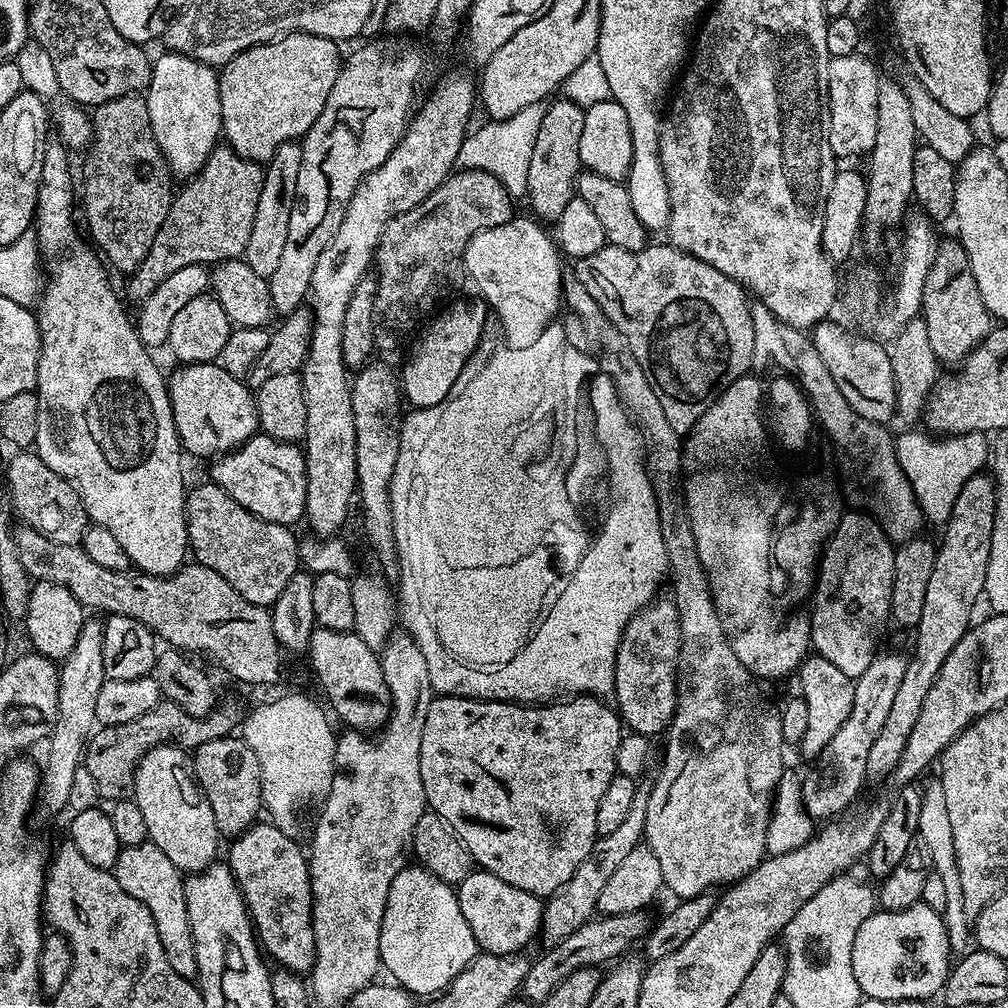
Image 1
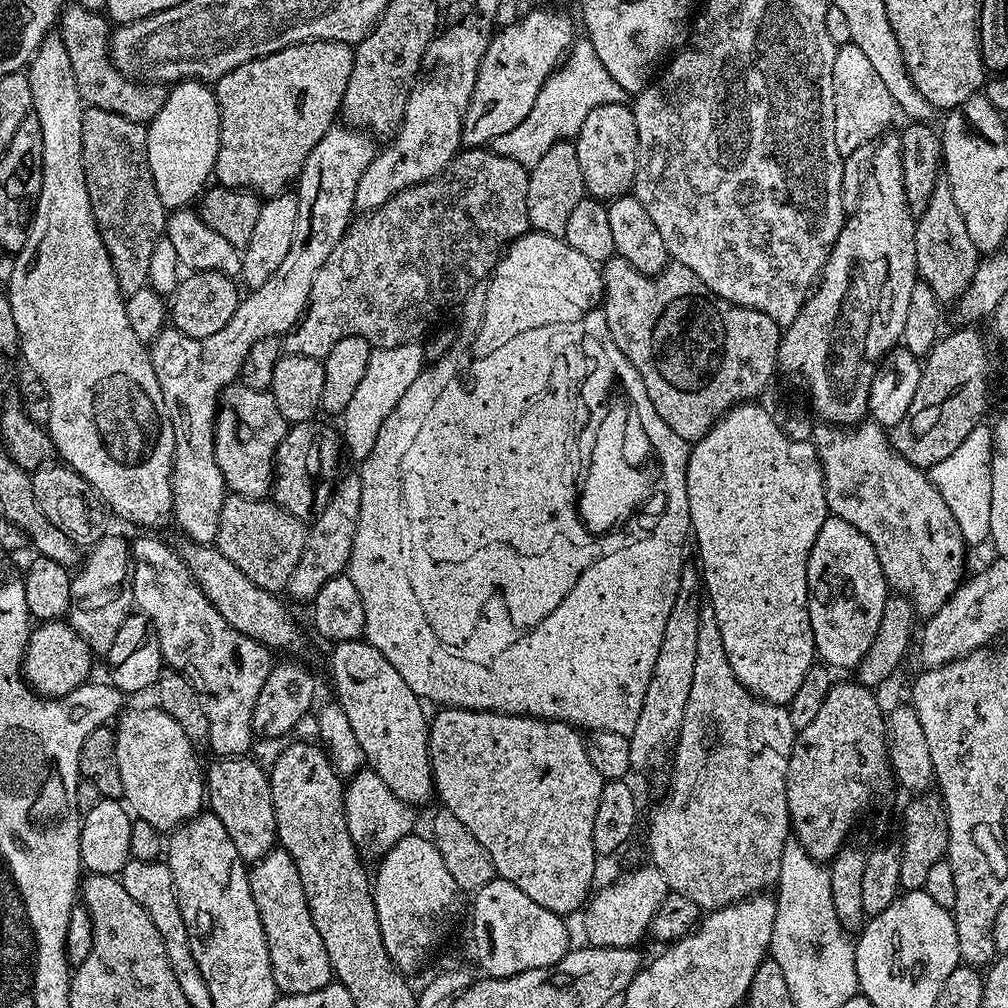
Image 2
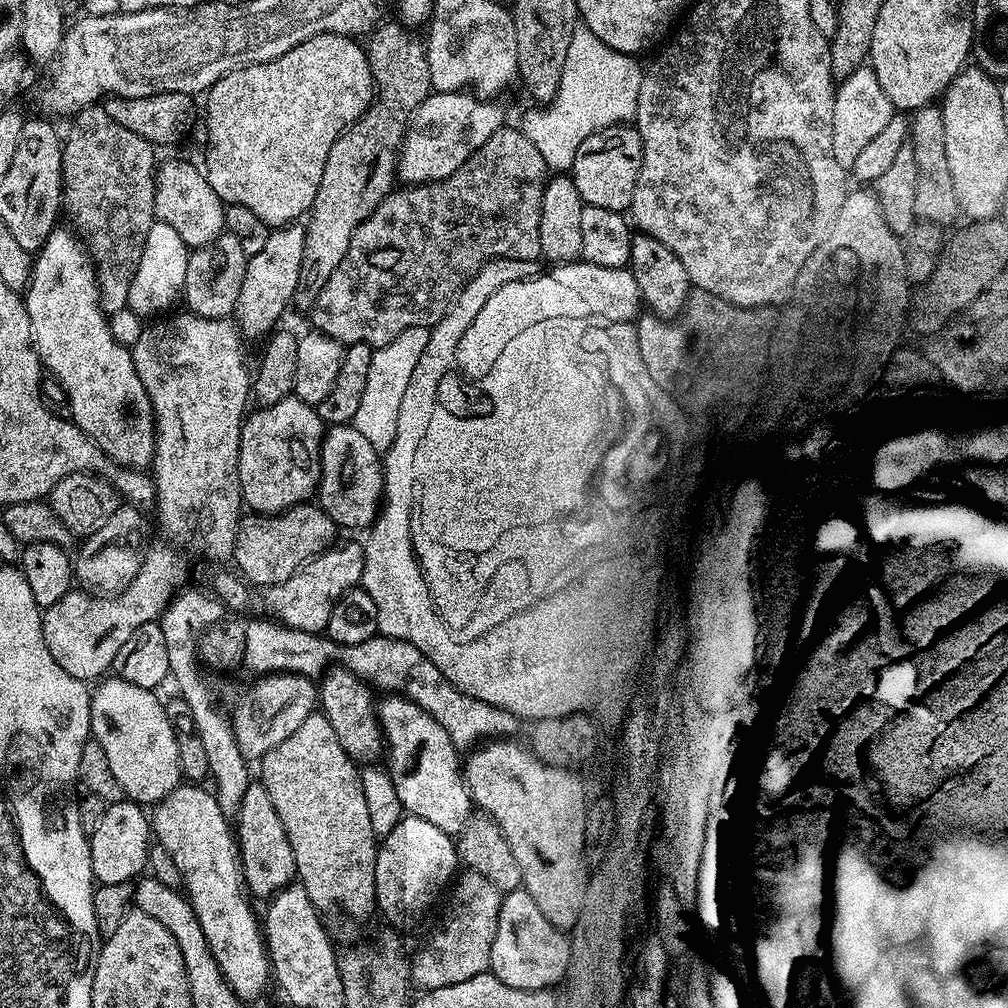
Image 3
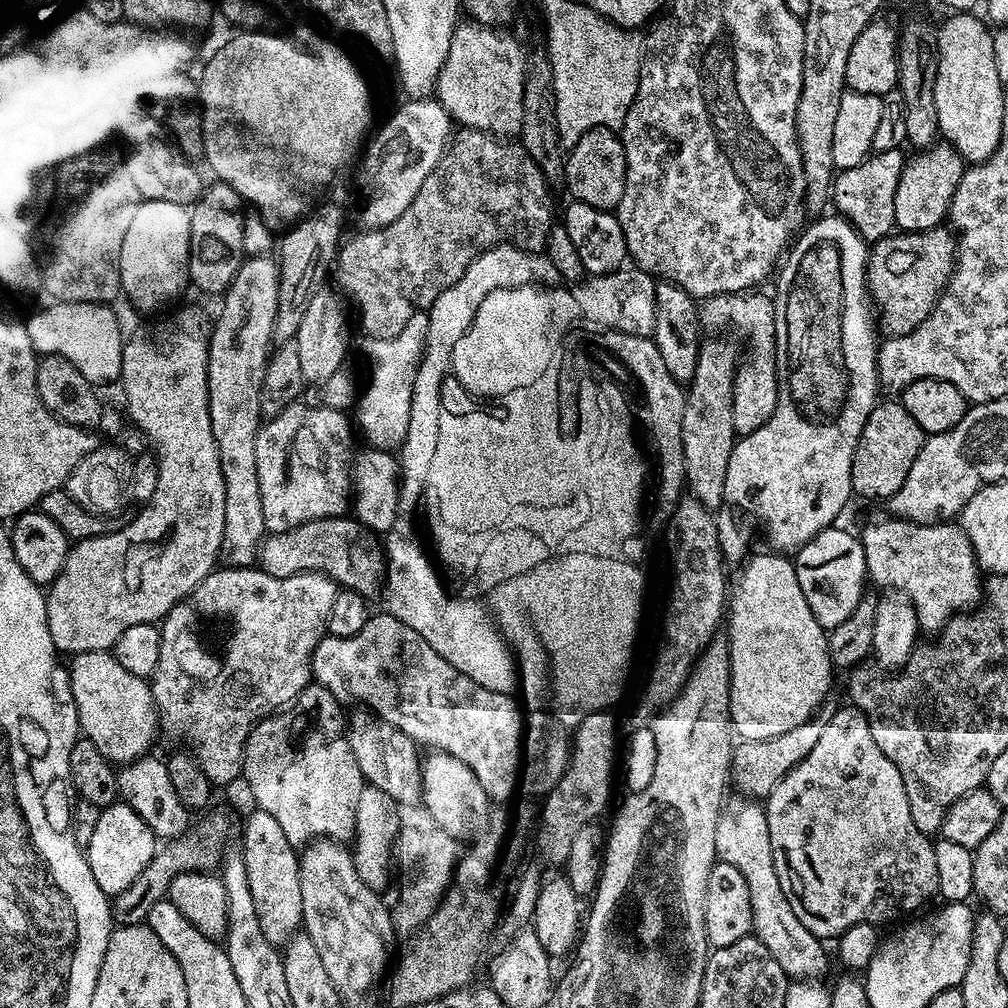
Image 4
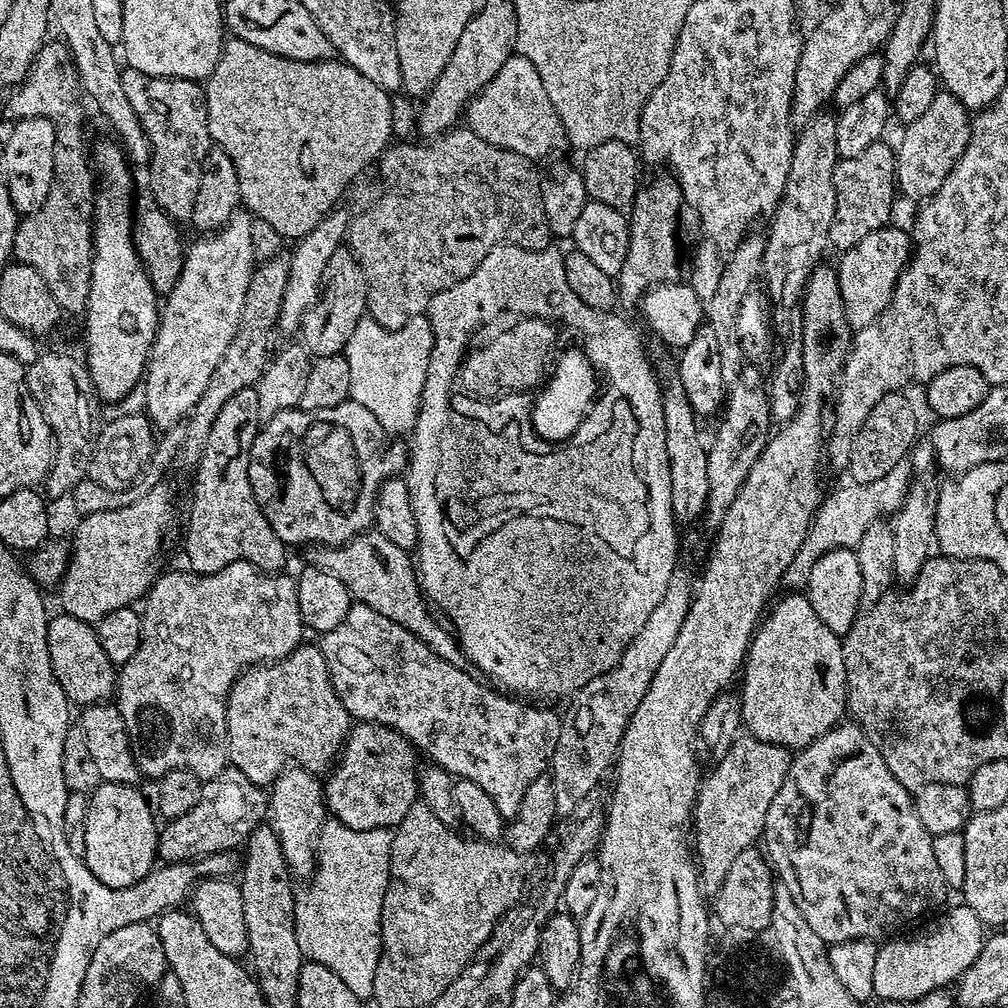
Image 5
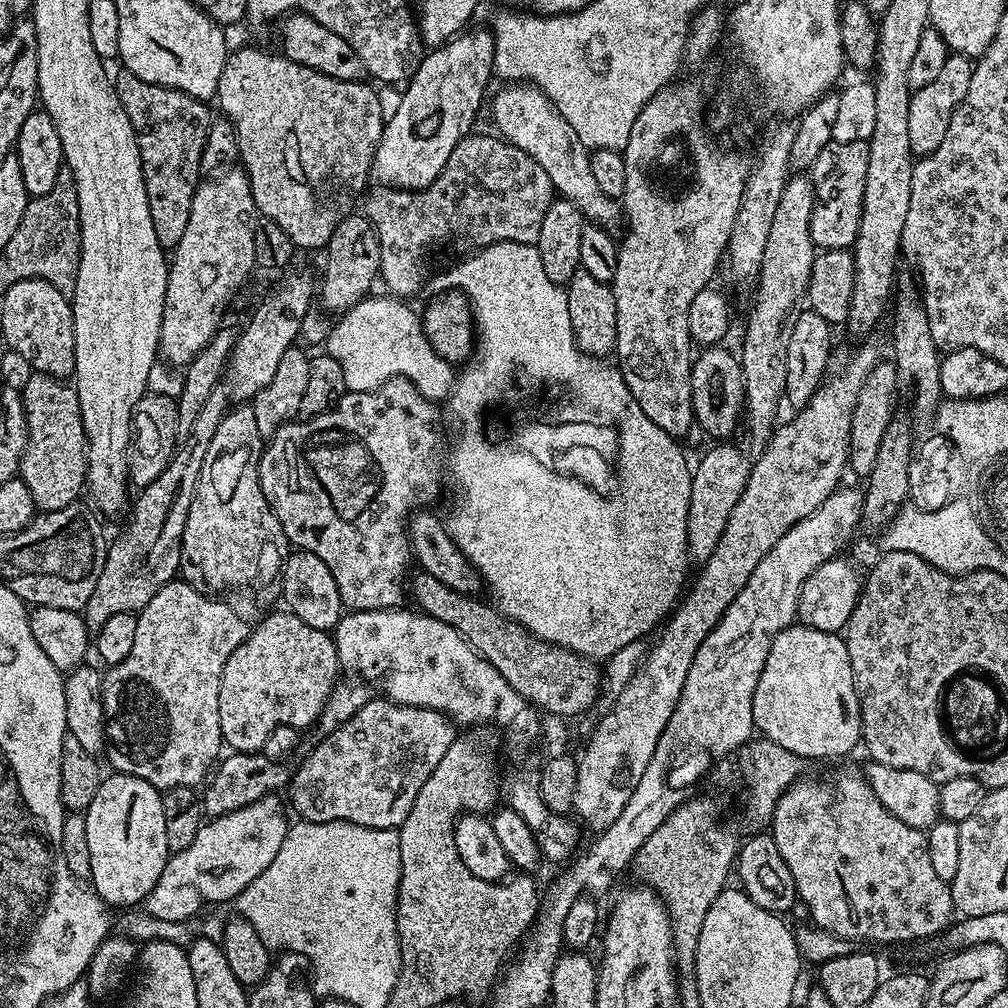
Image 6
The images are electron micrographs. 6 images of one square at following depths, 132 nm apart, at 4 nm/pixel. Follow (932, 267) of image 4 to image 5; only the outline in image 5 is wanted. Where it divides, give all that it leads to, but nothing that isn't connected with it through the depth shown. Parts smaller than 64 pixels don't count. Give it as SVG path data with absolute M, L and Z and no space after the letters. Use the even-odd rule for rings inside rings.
M885 226L866 234L862 242L843 249L840 264L835 265L840 297L844 313L848 319L848 327L855 330L866 326L882 314L888 305L889 298L896 285L900 273L908 267L912 254L912 237L900 228Z

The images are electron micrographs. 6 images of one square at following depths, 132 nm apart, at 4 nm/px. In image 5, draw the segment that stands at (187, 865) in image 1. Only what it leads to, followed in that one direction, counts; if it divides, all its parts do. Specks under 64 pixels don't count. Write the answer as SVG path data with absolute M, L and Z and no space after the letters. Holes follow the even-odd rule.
M67 614L59 615L53 615L48 622L48 649L52 669L60 679L62 690L73 705L87 706L107 701L117 686L117 665L106 658L106 650L102 650L102 642L98 642L93 625Z

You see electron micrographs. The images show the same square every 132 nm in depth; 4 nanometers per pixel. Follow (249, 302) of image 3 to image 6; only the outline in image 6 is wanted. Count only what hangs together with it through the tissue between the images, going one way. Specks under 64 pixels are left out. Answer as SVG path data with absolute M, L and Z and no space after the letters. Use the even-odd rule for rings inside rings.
M251 403L229 407L214 438L210 438L194 502L186 514L179 575L206 596L268 610L282 596L279 578L286 559L284 548L289 543L282 522L262 494L261 451L262 437Z

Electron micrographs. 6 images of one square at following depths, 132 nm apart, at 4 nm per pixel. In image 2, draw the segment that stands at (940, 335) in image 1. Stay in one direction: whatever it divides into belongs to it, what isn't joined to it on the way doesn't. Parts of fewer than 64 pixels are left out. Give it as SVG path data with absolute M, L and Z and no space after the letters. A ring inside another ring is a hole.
M947 179L936 181L934 194L930 194L930 202L926 202L926 210L916 220L916 251L917 277L941 302L959 301L974 278L974 270L978 263L978 253L970 233L966 230L966 222L962 222L962 210L954 203L954 194L950 190Z

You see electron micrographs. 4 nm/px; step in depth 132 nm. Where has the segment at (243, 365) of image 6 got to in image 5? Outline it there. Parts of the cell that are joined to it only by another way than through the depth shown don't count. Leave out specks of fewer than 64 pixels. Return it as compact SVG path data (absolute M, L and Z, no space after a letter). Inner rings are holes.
M334 210L310 234L295 241L293 252L290 252L290 274L286 280L286 294L282 294L282 310L280 311L279 331L299 333L302 321L308 309L320 299L320 289L326 274L326 262L330 262L334 250L338 250L344 243L348 234L350 223L349 213Z

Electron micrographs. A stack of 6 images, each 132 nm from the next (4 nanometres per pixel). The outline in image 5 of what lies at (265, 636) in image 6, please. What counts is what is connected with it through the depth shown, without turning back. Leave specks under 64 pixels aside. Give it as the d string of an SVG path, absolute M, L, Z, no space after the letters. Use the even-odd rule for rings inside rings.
M301 643L286 658L249 668L236 679L228 692L224 709L228 727L228 763L242 770L242 774L246 774L246 778L255 784L271 786L291 764L313 774L320 774L323 768L331 769L348 737L350 717L346 706L342 706L342 698L338 698L334 690L326 658L317 645L315 648L308 643Z

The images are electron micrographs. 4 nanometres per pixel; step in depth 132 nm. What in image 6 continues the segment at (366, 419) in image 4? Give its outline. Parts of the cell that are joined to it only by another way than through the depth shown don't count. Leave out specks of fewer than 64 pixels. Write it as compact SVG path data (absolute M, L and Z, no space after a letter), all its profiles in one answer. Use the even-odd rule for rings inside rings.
M369 294L347 309L328 336L326 352L342 366L344 388L350 392L372 392L388 380L403 376L428 400L447 401L454 387L454 368L430 346L421 313L403 299L376 295Z

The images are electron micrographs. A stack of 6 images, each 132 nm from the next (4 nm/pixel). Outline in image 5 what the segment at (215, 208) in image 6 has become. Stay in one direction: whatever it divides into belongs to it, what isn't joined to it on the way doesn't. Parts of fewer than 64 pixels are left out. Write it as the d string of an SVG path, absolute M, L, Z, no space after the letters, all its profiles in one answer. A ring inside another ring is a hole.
M238 210L221 228L201 235L192 245L187 245L181 276L171 291L166 294L160 313L160 325L156 327L156 340L148 355L148 366L142 377L144 408L153 429L171 430L183 425L194 410L198 398L206 391L210 376L218 370L222 354L226 354L230 342L234 342L236 328L242 318L242 306L246 302L246 286L250 286L252 269L256 264L254 246L250 242L250 226L253 215L247 210Z

